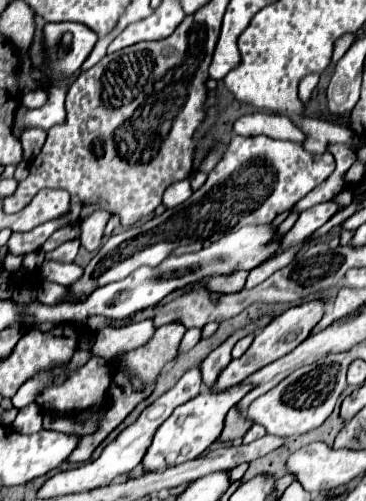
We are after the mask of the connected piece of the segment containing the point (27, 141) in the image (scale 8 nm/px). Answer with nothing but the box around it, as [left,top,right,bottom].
[21,129,47,161]

